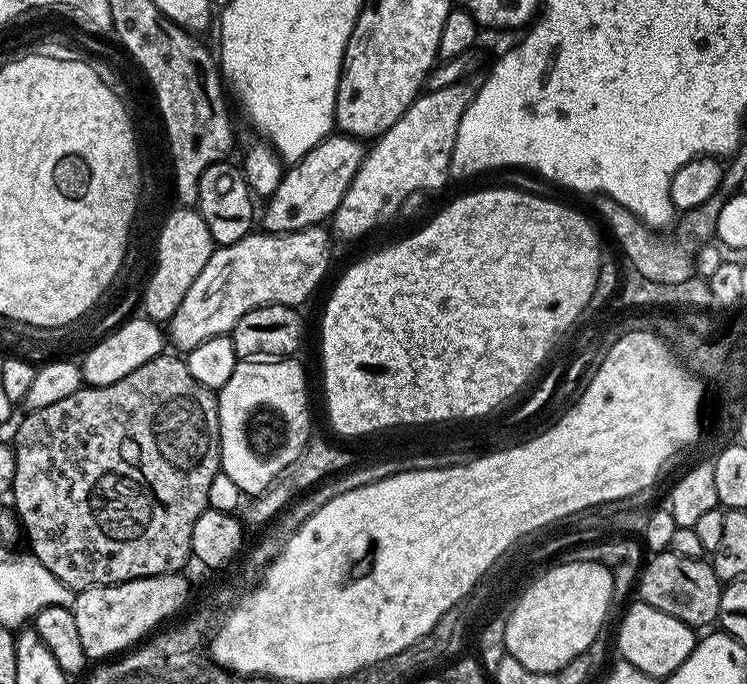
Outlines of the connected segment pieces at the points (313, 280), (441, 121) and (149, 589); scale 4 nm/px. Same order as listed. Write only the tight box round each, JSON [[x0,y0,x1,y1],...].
[[166,226,333,354],[330,79,477,241],[71,572,188,662]]

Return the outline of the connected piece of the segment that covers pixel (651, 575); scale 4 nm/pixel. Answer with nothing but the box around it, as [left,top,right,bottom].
[639,550,722,630]

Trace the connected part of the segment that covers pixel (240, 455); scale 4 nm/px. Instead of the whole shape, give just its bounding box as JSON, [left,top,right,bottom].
[218,358,312,497]

